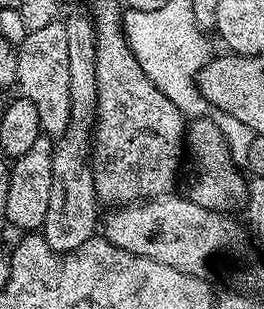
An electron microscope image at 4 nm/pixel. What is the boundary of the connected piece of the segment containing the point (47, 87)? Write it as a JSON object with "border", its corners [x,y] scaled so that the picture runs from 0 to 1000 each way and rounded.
{"border":[[[216,61],[159,100],[110,107],[68,152],[68,288],[144,346],[152,414],[212,450],[258,421],[265,385],[265,204],[250,191],[250,87]]]}

